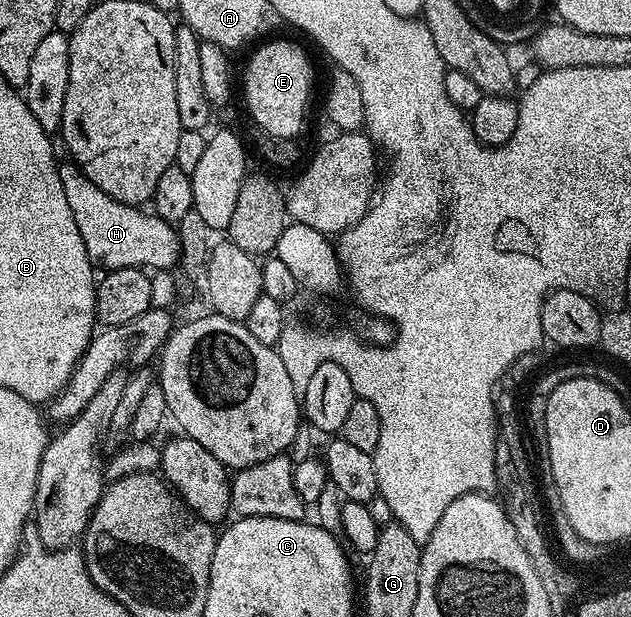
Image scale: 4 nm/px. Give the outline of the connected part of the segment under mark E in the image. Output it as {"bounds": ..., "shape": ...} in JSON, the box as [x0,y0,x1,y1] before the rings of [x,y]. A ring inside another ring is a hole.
{"bounds":[244,41,312,138],"shape":[[[268,41],[253,51],[244,69],[244,101],[263,132],[272,137],[299,138],[311,97],[312,61],[302,46],[292,41]]]}

